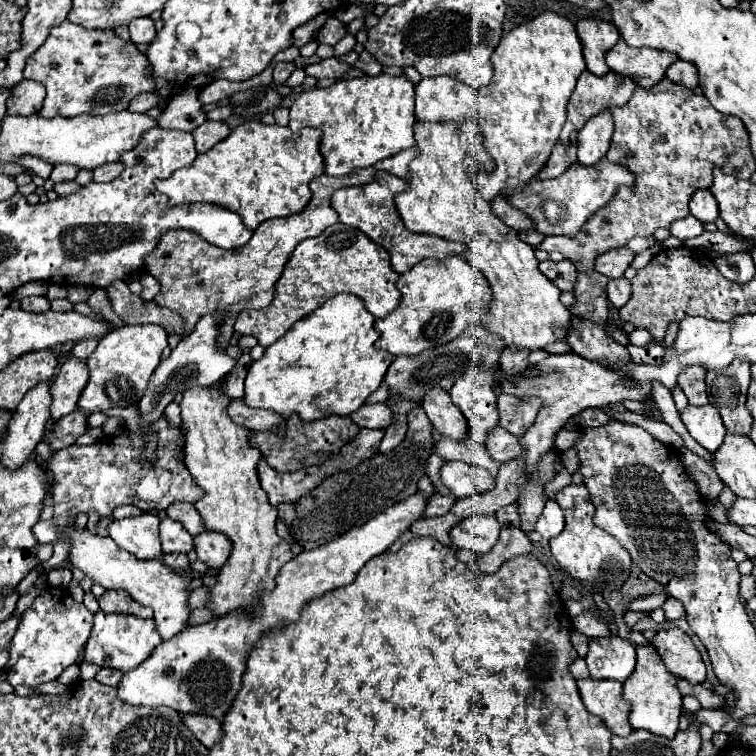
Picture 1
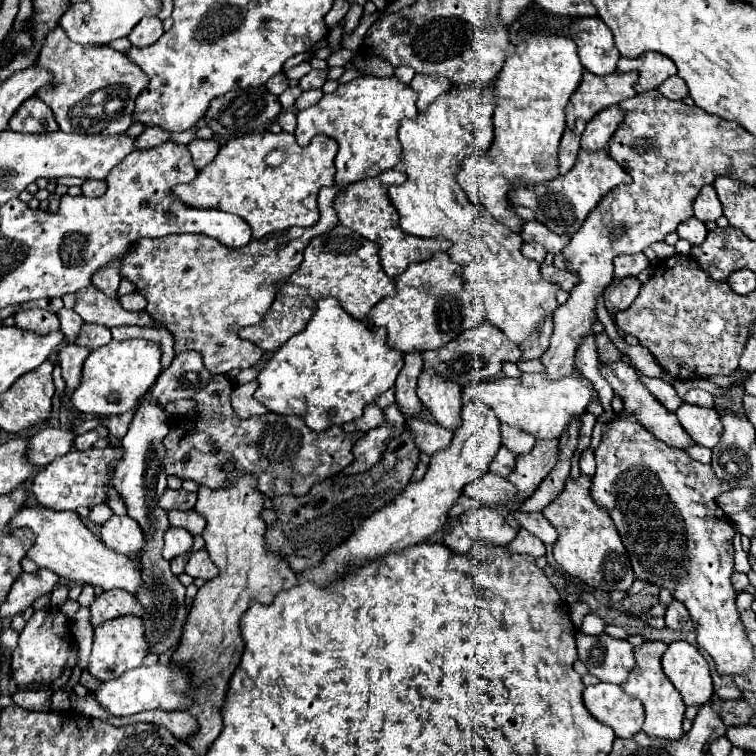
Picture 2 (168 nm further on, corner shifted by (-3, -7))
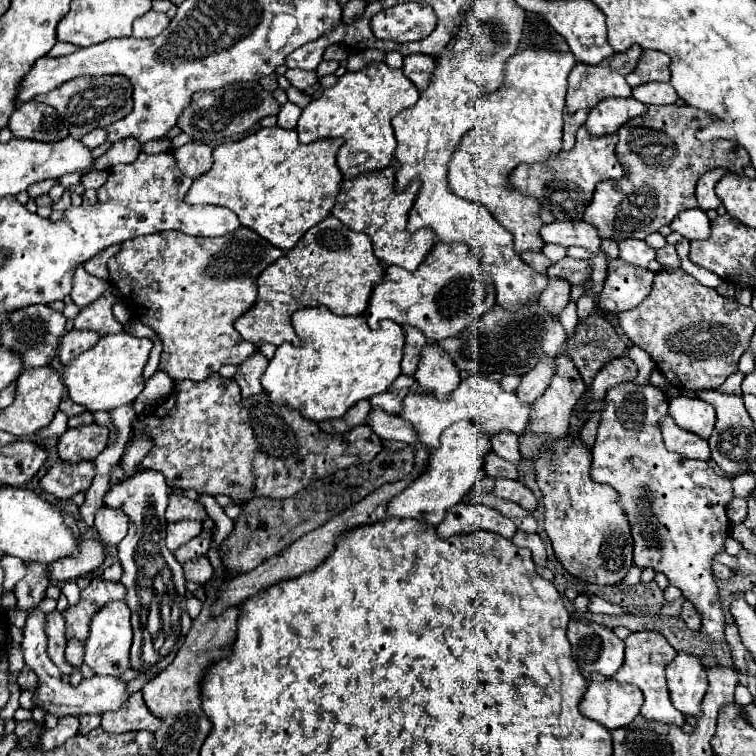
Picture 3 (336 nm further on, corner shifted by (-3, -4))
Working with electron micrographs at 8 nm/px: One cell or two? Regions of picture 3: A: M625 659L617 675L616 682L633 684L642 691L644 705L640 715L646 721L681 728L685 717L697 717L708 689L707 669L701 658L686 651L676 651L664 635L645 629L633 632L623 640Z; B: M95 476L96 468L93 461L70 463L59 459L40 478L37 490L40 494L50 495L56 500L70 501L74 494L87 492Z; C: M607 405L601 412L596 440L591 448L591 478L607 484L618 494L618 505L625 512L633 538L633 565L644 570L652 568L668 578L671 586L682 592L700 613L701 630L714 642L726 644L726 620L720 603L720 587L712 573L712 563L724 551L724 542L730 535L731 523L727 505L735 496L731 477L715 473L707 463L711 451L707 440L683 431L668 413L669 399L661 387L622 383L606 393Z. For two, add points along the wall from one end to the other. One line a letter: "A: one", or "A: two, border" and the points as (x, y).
A: two, border (677, 651), (665, 666), (664, 676), (673, 705), (685, 716)
B: one
C: two, border (667, 413), (658, 425), (664, 446), (682, 456), (706, 461)

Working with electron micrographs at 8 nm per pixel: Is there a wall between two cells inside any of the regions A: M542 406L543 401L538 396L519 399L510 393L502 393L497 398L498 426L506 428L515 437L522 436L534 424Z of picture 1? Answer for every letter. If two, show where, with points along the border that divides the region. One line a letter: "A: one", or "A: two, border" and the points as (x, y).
A: one

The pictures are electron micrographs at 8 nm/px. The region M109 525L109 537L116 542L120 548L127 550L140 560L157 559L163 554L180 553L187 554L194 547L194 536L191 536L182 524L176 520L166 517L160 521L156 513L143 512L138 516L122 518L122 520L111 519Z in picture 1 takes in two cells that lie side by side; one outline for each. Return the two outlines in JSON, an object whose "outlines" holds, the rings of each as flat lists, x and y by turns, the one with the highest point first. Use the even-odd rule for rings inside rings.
{"outlines":[[[143,512,122,520,111,519,107,525,109,537,136,558,150,560,163,556,159,532,160,519,156,513]],[[166,517,160,521,159,532,163,553,187,554,194,547,194,536,191,536,182,524]]]}

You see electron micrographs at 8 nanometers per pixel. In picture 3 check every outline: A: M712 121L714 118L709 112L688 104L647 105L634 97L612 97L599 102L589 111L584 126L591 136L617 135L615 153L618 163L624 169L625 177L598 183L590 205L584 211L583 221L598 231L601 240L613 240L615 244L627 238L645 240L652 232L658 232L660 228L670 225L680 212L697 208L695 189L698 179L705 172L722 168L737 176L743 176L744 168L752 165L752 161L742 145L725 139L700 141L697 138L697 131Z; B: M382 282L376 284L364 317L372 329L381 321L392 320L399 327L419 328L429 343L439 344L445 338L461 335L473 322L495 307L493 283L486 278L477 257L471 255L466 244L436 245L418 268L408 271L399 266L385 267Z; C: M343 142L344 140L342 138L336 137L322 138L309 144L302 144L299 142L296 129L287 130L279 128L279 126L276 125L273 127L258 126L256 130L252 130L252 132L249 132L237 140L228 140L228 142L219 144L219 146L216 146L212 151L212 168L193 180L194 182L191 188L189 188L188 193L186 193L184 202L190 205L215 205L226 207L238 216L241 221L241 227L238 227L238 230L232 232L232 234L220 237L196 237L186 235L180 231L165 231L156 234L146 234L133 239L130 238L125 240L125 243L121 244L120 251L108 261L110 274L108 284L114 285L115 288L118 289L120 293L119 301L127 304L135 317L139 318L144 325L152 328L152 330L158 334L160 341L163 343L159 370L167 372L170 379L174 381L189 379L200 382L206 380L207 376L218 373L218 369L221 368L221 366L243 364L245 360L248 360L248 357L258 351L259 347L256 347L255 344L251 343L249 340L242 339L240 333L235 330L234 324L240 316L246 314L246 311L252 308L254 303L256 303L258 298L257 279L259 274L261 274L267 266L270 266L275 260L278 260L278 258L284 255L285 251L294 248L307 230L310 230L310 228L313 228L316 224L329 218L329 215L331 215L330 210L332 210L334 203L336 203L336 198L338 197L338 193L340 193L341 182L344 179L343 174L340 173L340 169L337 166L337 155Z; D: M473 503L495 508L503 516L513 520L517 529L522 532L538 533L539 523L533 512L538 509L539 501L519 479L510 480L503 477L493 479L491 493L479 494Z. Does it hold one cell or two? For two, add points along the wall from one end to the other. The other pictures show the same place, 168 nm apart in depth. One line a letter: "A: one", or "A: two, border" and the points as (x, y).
A: two, border (647, 105), (643, 115), (628, 119), (615, 134)
B: one
C: two, border (241, 227), (249, 227), (262, 238), (285, 250)
D: two, border (491, 492), (493, 495), (519, 504), (532, 513)

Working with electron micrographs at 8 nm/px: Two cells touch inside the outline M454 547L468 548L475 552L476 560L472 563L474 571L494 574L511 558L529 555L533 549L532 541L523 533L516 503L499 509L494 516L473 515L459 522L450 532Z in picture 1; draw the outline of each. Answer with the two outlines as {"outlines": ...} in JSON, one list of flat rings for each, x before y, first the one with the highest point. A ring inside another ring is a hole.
{"outlines":[[[516,503,504,506,494,516,500,524,499,540,487,555,477,556,472,563,472,569,483,574,494,574,507,560,529,555,534,547,526,533,523,533]],[[473,515,459,522,450,532,454,547,468,548,478,557,487,555,500,535,500,524,495,516]]]}

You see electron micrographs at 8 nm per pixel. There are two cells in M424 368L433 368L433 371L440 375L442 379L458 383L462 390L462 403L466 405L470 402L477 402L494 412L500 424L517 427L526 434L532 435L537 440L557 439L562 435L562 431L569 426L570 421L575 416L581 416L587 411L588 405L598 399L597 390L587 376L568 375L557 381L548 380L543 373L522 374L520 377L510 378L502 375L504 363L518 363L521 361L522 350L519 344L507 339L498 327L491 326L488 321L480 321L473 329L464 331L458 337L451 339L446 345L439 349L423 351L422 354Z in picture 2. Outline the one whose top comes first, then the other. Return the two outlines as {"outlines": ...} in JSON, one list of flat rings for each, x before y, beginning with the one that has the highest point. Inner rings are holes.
{"outlines":[[[480,321,473,329,464,331,439,349,423,351,422,357,424,368,433,368,442,379,453,381,466,388,467,384,501,376,504,363,521,361,522,350,519,349,519,344,507,339,498,327,491,326,488,321]],[[542,372,522,374,516,378,501,375,487,381,467,384,462,390,463,405,470,402,487,405,496,414,500,424,517,427,537,440,560,438,572,418,584,414,588,405,596,399,597,390,587,376,573,373,557,381,548,380]]]}

